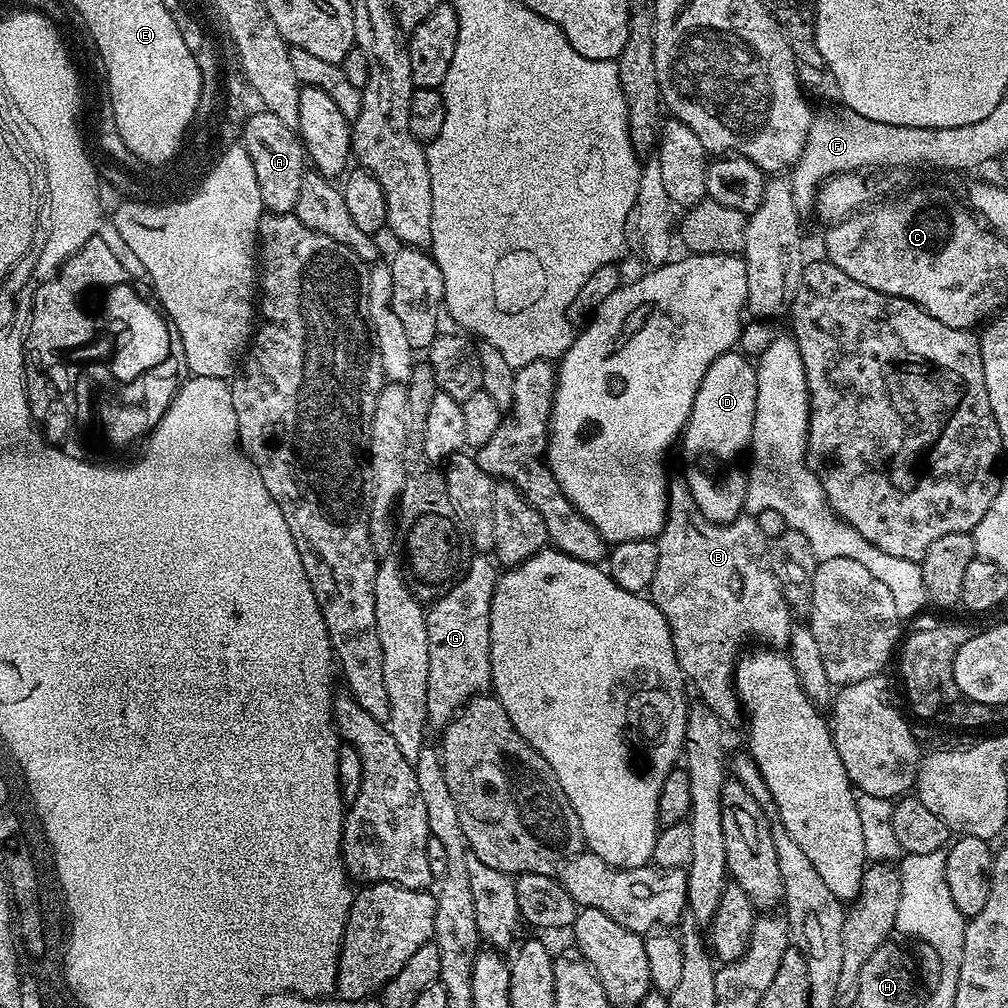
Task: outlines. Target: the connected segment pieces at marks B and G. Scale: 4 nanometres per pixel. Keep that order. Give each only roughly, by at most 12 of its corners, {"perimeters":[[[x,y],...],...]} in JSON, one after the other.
{"perimeters":[[[668,481],[650,599],[701,703],[741,727],[747,640],[794,627],[770,541]],[[473,555],[427,609],[426,710],[443,730],[492,682],[497,565]]]}

